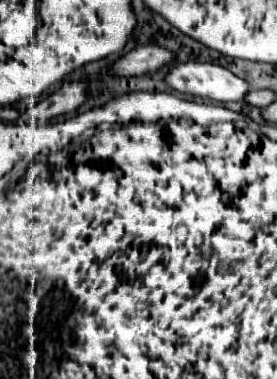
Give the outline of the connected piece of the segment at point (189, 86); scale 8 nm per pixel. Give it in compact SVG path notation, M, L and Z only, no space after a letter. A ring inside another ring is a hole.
M198 61L174 65L164 77L164 81L180 93L220 103L242 101L244 95L250 91L248 83L236 77L226 67Z

